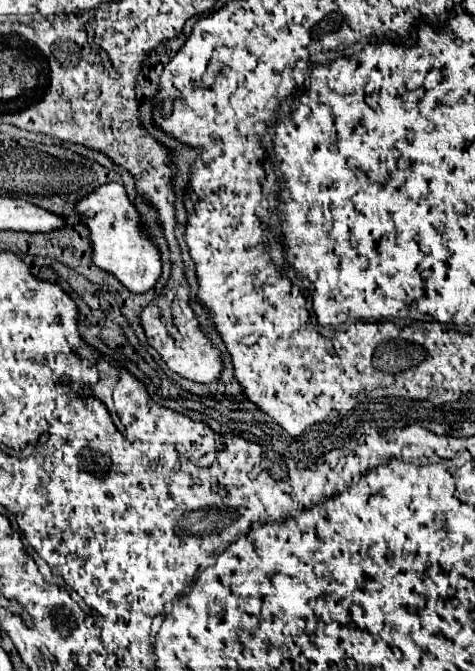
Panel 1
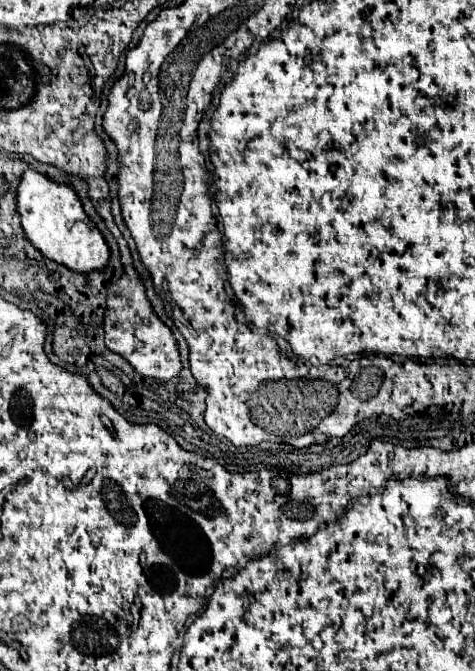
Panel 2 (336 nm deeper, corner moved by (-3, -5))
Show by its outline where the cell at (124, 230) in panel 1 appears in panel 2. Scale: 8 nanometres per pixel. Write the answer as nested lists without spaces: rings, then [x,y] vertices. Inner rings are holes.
[[[29,169],[23,173],[17,187],[17,211],[21,215],[21,225],[27,239],[37,247],[47,259],[61,263],[79,273],[103,271],[109,265],[111,251],[103,233],[93,225],[85,213],[77,191],[67,183],[55,183],[51,177]]]

